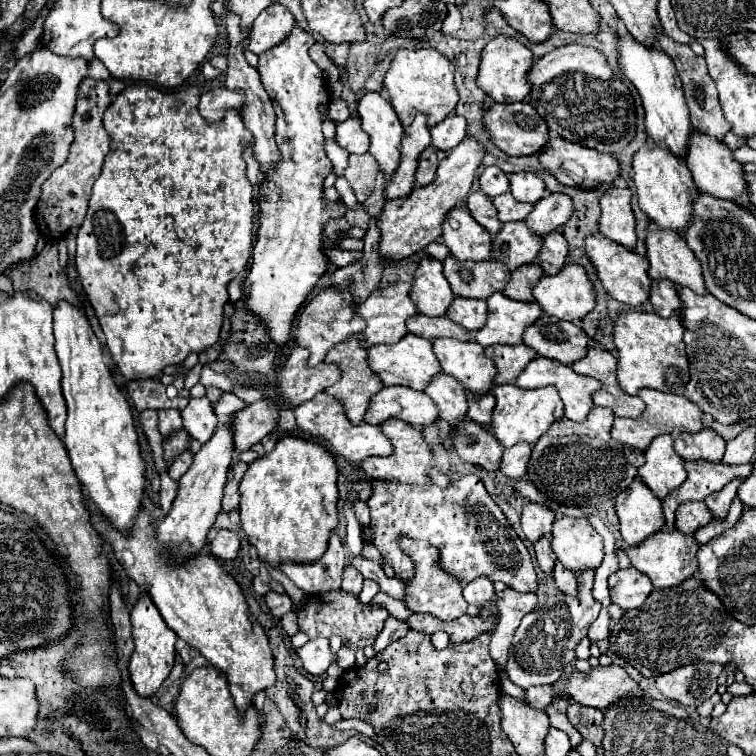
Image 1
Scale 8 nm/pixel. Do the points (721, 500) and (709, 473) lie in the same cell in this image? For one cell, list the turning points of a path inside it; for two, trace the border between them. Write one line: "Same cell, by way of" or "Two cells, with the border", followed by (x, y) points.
Two cells, with the border (703, 501), (707, 499), (707, 496), (722, 490), (726, 483), (736, 479), (742, 481)

